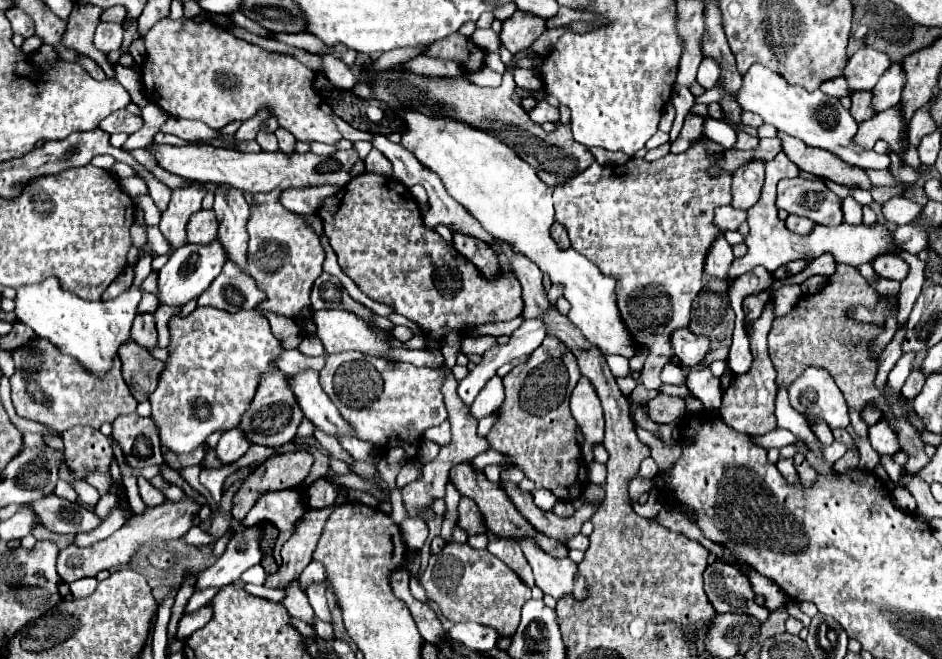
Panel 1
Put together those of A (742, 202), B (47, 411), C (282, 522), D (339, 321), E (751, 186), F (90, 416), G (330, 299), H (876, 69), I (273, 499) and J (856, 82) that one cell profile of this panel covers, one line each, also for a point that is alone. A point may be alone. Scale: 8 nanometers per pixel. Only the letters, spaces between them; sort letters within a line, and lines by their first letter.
A E
B F
C I
D
G
H J

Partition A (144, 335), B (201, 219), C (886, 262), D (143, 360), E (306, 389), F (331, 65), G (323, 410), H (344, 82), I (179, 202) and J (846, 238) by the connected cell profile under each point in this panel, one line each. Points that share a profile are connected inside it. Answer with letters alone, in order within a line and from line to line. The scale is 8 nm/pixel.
A
B
C
D
E G
F H
I
J

